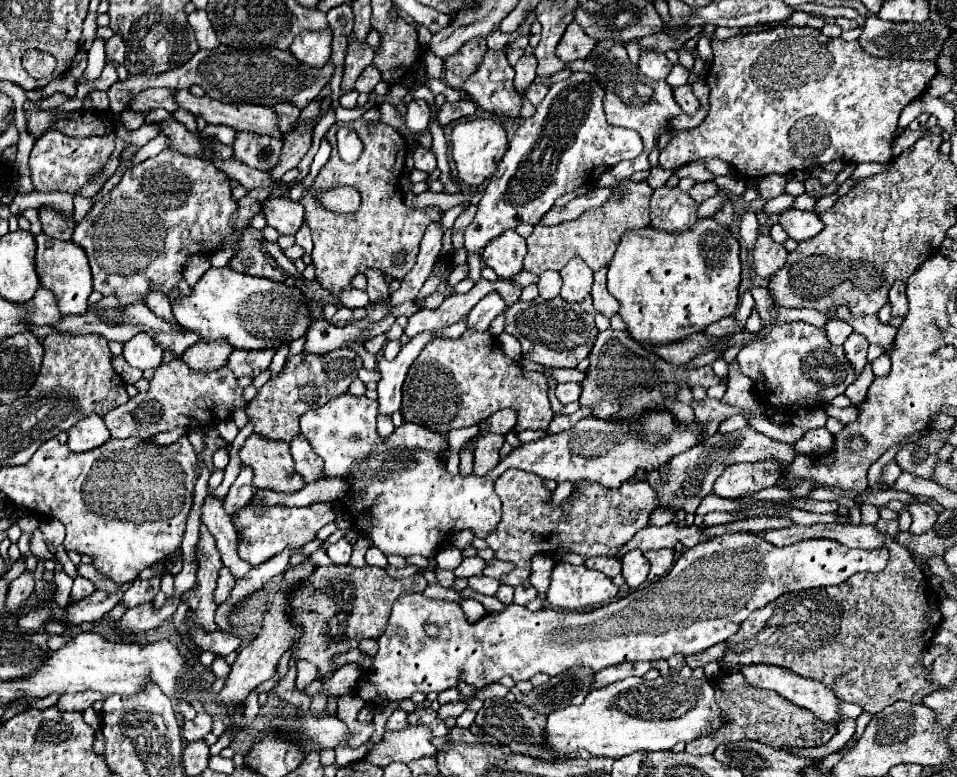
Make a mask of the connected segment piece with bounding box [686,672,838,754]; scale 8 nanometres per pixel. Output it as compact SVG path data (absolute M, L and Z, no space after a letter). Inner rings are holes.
M740 672L722 674L716 680L712 678L712 688L716 690L716 702L730 716L730 724L726 728L718 728L714 736L698 738L686 744L688 754L712 754L722 742L738 742L738 740L756 740L768 744L772 748L816 748L826 744L838 728L838 722L822 722L806 708L798 708L790 704L790 700L782 700L776 692L762 692L760 688L750 688L746 680L742 680Z

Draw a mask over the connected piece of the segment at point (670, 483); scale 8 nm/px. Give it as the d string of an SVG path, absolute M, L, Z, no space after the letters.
M754 428L734 430L734 432L716 432L706 438L706 444L698 444L698 448L692 448L690 452L684 452L682 456L674 456L668 464L668 474L660 476L660 472L652 472L648 476L648 484L656 492L658 506L672 508L674 512L686 512L696 514L696 508L700 506L702 498L706 498L712 492L712 486L716 478L724 472L726 466L738 464L738 462L764 462L764 460L776 460L782 470L786 472L794 458L798 456L798 450L792 444L784 444L778 440L772 440Z

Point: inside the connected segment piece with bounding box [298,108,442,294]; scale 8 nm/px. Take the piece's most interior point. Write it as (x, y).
(344, 244)

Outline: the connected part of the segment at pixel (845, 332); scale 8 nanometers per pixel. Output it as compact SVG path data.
M828 320L824 330L826 330L828 340L836 346L842 346L846 342L846 338L852 334L852 326L844 320Z

